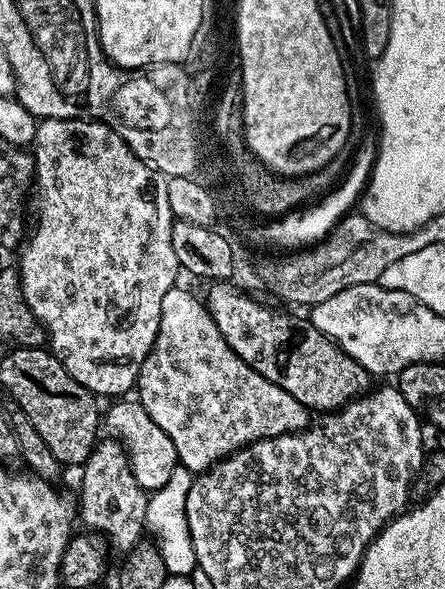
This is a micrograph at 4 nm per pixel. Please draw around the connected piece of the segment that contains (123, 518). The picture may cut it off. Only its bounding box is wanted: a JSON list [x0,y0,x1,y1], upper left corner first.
[78,437,149,555]

